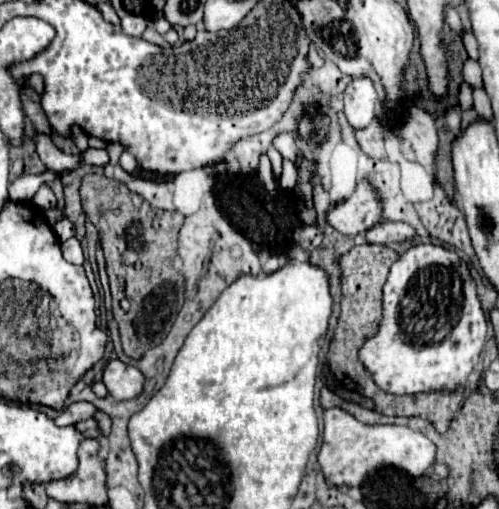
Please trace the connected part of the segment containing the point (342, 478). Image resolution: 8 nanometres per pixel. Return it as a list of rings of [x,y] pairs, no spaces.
[[[330,408],[324,412],[324,416],[326,428],[322,434],[324,442],[318,454],[318,462],[322,466],[326,480],[334,486],[360,486],[380,466],[396,466],[406,470],[410,476],[422,476],[434,464],[436,446],[420,430],[412,430],[408,426],[398,424],[366,426],[340,408]]]

